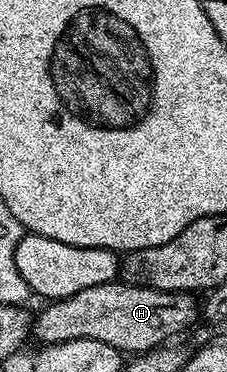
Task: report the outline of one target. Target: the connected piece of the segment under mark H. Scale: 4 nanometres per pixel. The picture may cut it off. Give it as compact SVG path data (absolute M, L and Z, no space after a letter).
M111 282L108 284L101 284L100 286L88 286L88 290L80 290L76 294L72 294L64 300L56 300L45 305L46 309L43 310L39 316L35 315L32 320L32 336L33 339L38 339L39 345L45 346L47 344L59 344L60 342L68 342L69 340L95 340L96 342L108 342L114 348L118 349L123 354L141 354L150 352L153 348L163 347L173 336L178 336L194 319L200 316L199 301L196 302L195 297L188 292L165 292L164 290L156 290L155 288L142 288L139 284L124 284L121 282Z

